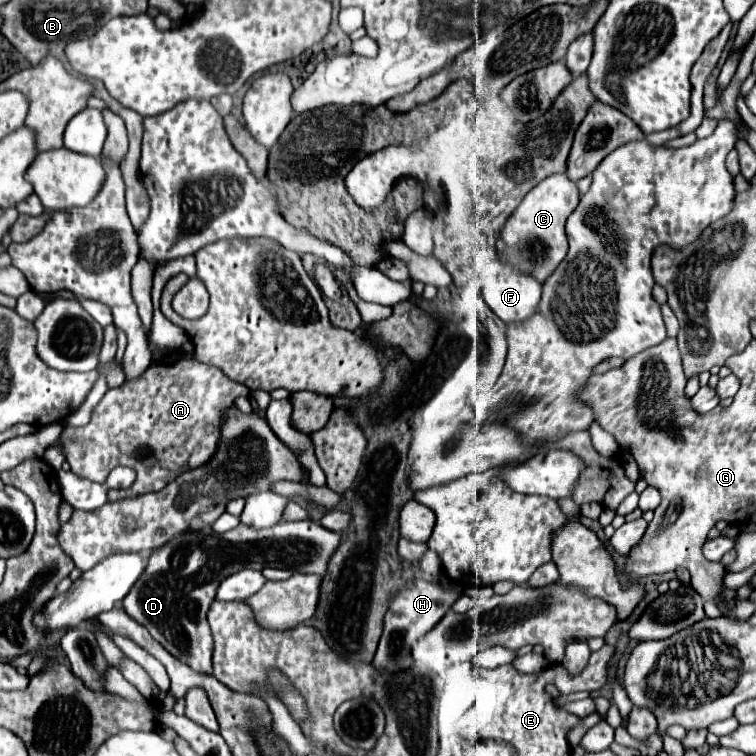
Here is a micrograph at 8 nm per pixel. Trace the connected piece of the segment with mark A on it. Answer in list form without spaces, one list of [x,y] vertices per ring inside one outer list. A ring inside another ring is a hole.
[[[180,359],[174,365],[152,363],[148,371],[134,379],[126,381],[116,389],[108,389],[102,401],[92,411],[92,419],[84,427],[68,427],[60,435],[60,443],[66,451],[66,461],[72,465],[72,473],[78,477],[104,483],[108,473],[118,467],[132,467],[136,471],[136,481],[130,489],[110,489],[108,501],[122,501],[128,497],[140,497],[144,493],[154,493],[172,483],[182,471],[200,467],[206,463],[210,455],[214,455],[214,447],[218,443],[218,427],[222,423],[222,411],[234,405],[236,397],[248,397],[248,387],[228,379],[218,367],[202,365],[196,359]]]

